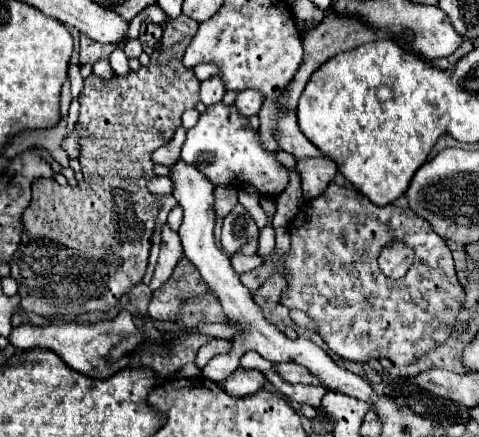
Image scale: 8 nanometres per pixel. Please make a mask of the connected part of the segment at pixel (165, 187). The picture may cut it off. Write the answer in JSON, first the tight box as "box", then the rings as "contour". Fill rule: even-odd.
{"box":[147,176,173,196],"contour":[[[155,176],[147,183],[148,190],[157,196],[171,194],[173,191],[173,182],[169,176]]]}

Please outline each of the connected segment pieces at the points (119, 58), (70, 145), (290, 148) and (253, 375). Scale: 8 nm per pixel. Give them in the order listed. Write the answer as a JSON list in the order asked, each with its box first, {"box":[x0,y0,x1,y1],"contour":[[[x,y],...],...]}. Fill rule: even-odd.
[{"box":[108,48,130,74],"contour":[[[116,48],[116,50],[110,54],[108,62],[110,62],[110,66],[112,66],[112,70],[114,70],[116,74],[128,74],[128,72],[130,72],[128,58],[126,58],[126,54],[124,54],[122,48]]]},{"box":[62,130,78,158],"contour":[[[74,130],[68,138],[62,140],[62,148],[66,150],[66,154],[68,154],[70,158],[76,158],[76,156],[78,156],[78,140],[76,140],[76,138],[78,138],[78,132]]]},{"box":[276,112,324,160],"contour":[[[286,112],[278,118],[278,128],[276,128],[276,138],[278,146],[284,152],[290,152],[296,160],[300,158],[324,158],[324,154],[300,132],[298,120],[294,112]]]},{"box":[222,368,266,396],"contour":[[[236,368],[224,382],[222,382],[222,388],[230,394],[230,396],[248,396],[248,394],[254,394],[256,390],[260,390],[264,386],[266,378],[262,372],[258,370],[246,370],[246,368]]]}]

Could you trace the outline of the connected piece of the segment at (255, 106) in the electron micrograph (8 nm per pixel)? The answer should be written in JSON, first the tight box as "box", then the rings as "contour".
{"box":[236,90,264,118],"contour":[[[244,90],[236,98],[236,108],[240,110],[242,116],[248,118],[252,114],[258,114],[262,102],[264,102],[264,96],[258,90]]]}

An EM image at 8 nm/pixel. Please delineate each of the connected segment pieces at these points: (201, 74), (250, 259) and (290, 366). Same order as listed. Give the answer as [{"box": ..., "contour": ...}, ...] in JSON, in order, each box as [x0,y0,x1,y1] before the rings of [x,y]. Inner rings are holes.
[{"box":[194,64,218,82],"contour":[[[201,64],[194,68],[194,73],[200,82],[218,74],[215,64]]]},{"box":[232,254,260,274],"contour":[[[234,254],[232,256],[232,268],[236,270],[236,274],[244,274],[244,272],[250,272],[254,268],[260,266],[260,256],[240,256],[240,254]]]},{"box":[278,362,322,386],"contour":[[[294,362],[278,364],[278,372],[284,380],[288,380],[292,384],[314,384],[314,386],[322,384],[316,376],[312,376],[312,372],[306,370],[306,366],[300,366],[300,364],[294,364]]]}]

